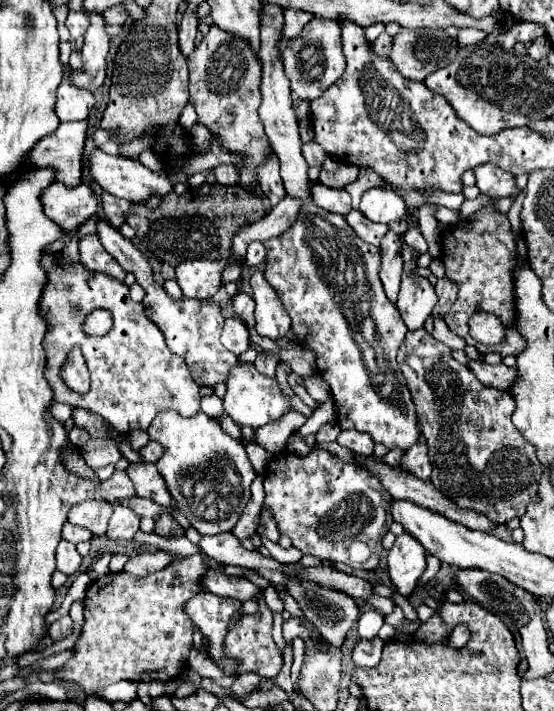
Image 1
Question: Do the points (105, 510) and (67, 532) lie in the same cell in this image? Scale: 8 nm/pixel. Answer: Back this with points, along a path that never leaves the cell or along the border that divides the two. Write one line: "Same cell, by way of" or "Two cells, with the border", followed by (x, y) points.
Two cells, with the border (67, 522), (72, 523), (72, 525), (79, 525), (80, 527), (85, 527), (86, 529), (89, 529), (93, 533), (93, 536)

